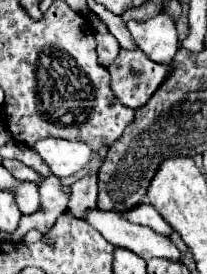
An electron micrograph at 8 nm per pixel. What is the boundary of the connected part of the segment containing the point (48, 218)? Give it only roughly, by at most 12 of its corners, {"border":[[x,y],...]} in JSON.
{"border":[[50,175],[39,193],[43,208],[23,218],[21,240],[31,228],[41,232],[66,211],[69,196]]}

